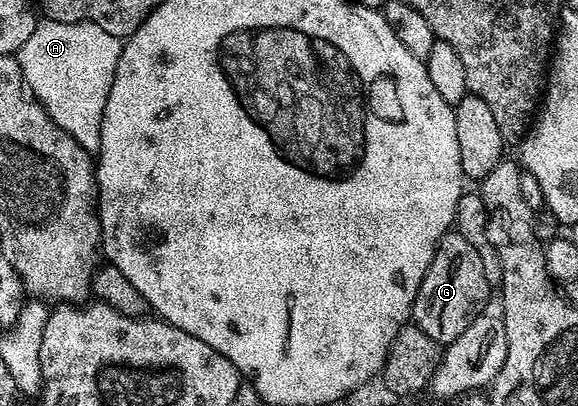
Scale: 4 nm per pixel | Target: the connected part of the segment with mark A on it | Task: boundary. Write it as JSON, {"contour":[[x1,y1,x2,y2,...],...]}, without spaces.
{"contour":[[45,19,20,47,18,59,24,83,48,117,90,154,100,151,102,114,118,70,121,37,106,34,90,22,67,24]]}

